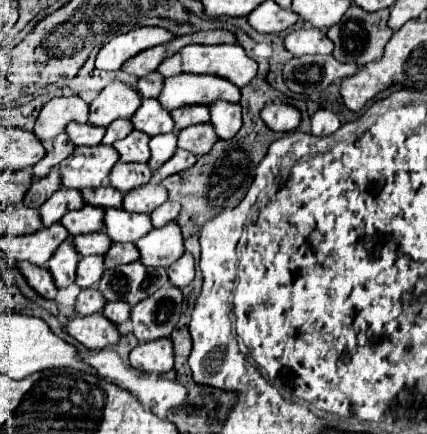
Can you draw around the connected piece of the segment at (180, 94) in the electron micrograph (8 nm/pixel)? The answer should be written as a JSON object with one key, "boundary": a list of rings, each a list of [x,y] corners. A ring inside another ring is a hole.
{"boundary":[[[179,73],[165,81],[163,93],[159,95],[161,105],[165,105],[165,109],[171,111],[193,103],[213,103],[217,99],[239,103],[241,89],[219,75]]]}

